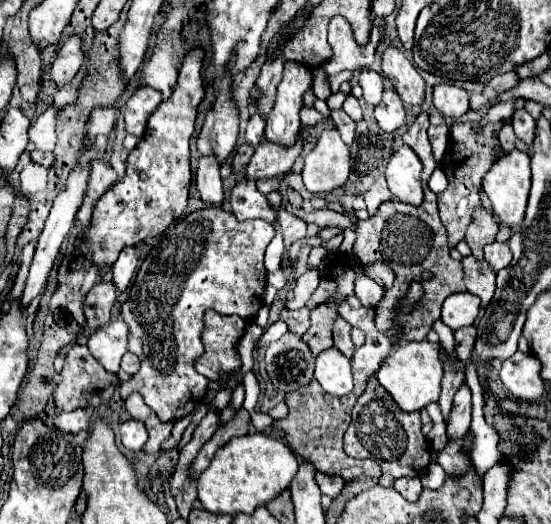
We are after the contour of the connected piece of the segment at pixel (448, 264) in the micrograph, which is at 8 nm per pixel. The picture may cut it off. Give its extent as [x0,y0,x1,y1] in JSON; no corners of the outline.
[354,113,466,341]

